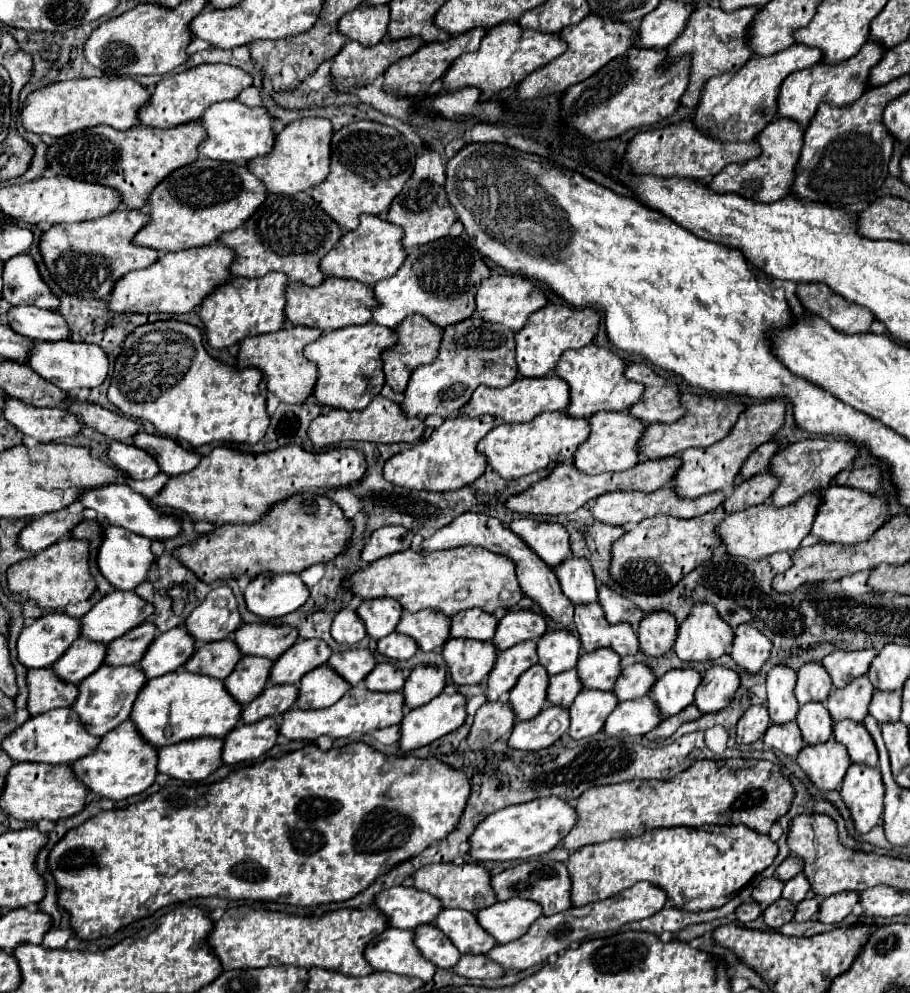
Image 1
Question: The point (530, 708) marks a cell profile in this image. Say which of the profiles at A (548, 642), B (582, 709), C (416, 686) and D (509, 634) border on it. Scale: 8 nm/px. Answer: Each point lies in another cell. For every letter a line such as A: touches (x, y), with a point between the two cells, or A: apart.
A: touches (544, 668)
B: apart
C: apart
D: apart

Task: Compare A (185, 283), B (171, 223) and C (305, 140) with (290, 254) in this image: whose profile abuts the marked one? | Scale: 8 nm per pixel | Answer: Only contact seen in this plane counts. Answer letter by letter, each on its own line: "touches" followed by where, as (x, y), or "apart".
A: touches (232, 253)
B: touches (246, 220)
C: touches (288, 194)

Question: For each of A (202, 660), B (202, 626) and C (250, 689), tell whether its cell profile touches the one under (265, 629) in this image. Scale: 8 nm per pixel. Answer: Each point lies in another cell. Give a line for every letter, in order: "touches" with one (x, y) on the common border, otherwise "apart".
A: touches (237, 646)
B: touches (235, 629)
C: touches (260, 655)

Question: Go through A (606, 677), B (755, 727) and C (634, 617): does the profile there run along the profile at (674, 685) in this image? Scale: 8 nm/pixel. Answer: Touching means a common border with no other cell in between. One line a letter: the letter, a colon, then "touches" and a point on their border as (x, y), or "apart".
A: apart
B: apart
C: apart

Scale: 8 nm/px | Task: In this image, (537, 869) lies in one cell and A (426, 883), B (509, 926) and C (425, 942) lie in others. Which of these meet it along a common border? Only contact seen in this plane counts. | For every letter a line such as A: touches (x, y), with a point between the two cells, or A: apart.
A: touches (491, 888)
B: touches (525, 898)
C: apart

